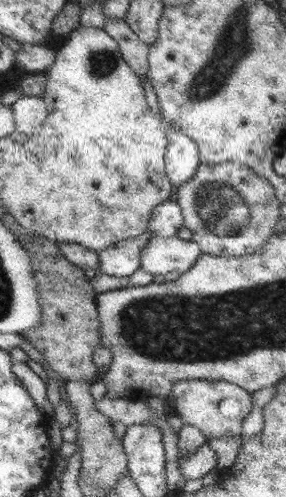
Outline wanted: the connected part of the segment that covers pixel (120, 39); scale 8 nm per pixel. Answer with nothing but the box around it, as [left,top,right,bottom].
[103,18,150,78]

